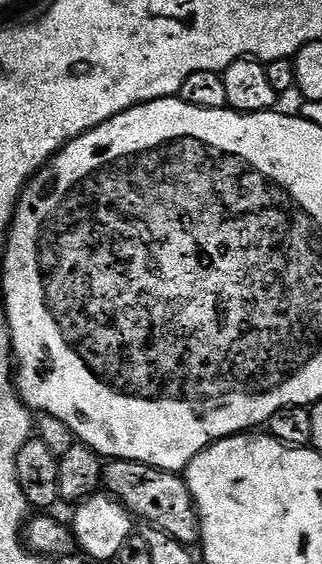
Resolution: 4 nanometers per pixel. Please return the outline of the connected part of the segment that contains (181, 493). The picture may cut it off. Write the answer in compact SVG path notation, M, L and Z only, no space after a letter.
M111 460L104 463L102 487L143 524L165 530L165 534L182 544L200 543L199 511L195 509L195 499L182 475L132 460Z

